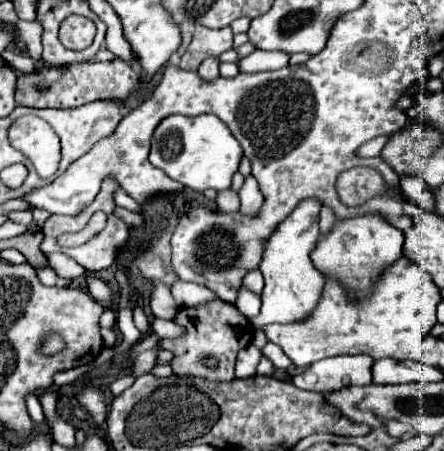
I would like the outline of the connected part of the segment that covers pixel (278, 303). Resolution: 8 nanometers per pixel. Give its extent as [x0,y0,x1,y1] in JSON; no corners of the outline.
[250,199,326,329]

